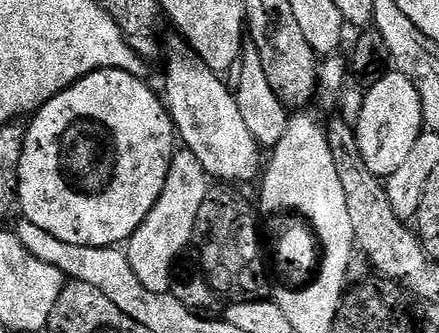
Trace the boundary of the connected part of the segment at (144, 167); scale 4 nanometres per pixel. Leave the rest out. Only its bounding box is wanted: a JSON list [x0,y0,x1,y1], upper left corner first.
[18,69,178,247]

